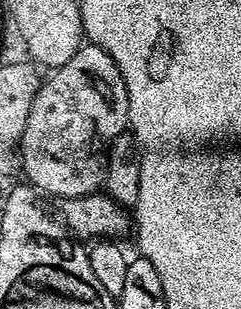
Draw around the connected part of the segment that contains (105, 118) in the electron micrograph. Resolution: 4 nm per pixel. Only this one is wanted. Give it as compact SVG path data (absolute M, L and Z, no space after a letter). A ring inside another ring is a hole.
M94 45L80 47L72 59L65 61L65 65L54 68L48 75L51 76L42 80L30 109L21 144L21 171L23 167L27 174L26 182L36 192L56 195L56 200L59 201L94 195L105 183L107 148L129 127L129 97L125 89L125 77L121 77L117 61L113 61L113 57L105 53L105 49Z

